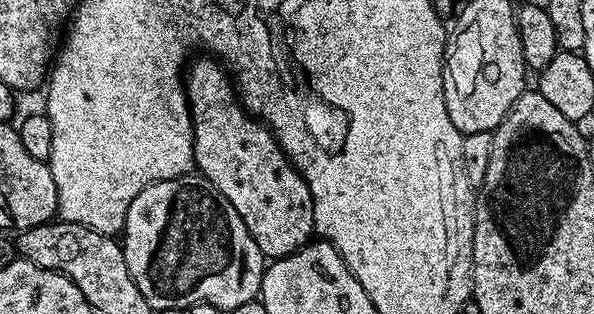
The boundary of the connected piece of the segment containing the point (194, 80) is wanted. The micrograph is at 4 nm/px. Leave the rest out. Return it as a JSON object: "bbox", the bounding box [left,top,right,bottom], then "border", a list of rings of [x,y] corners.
{"bbox":[185,60,315,258],"border":[[[192,60],[185,73],[187,104],[191,111],[191,126],[195,132],[195,163],[198,172],[209,183],[213,183],[213,187],[217,187],[217,191],[221,191],[221,195],[225,195],[229,203],[233,203],[237,215],[241,215],[241,223],[249,227],[249,235],[253,235],[264,258],[288,257],[308,244],[315,233],[313,195],[305,179],[295,170],[295,166],[279,146],[274,133],[247,112],[228,70],[218,60],[206,60]]]}

